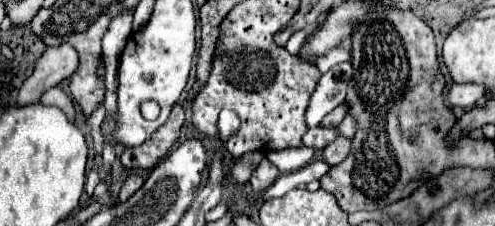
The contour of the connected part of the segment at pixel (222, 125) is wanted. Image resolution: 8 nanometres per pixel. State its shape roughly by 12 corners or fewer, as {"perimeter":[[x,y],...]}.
{"perimeter":[[231,110],[219,114],[223,140],[239,130],[239,116]]}

